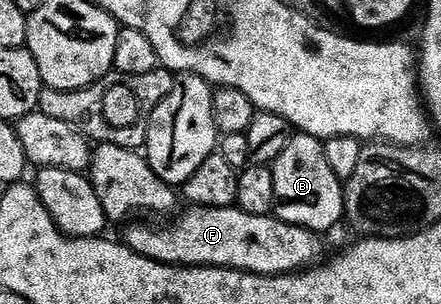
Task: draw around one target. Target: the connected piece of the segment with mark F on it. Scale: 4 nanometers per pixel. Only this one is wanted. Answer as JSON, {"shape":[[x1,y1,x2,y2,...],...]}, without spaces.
{"shape":[[238,205,187,208,172,226,167,227,146,226,143,222,146,221,139,220,131,224,136,226,126,227,125,245,134,254,163,262,166,266,223,266,227,270,278,276,300,273,314,267,324,257,323,242,319,239,322,237,316,231,290,226,271,214,253,216]]}

